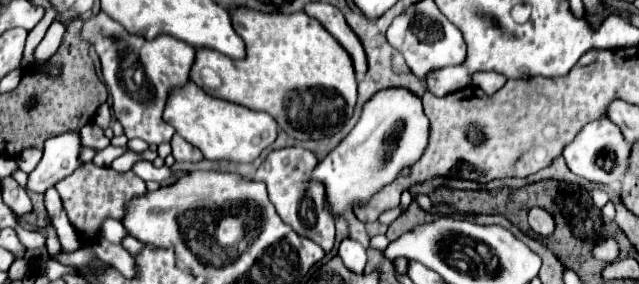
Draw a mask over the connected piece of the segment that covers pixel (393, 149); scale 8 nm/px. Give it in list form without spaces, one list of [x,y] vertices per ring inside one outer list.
[[[384,88],[376,92],[364,106],[358,124],[350,134],[316,164],[310,180],[324,184],[326,208],[334,218],[366,204],[376,192],[392,184],[404,170],[412,168],[430,140],[430,120],[424,114],[422,100],[406,88]]]

